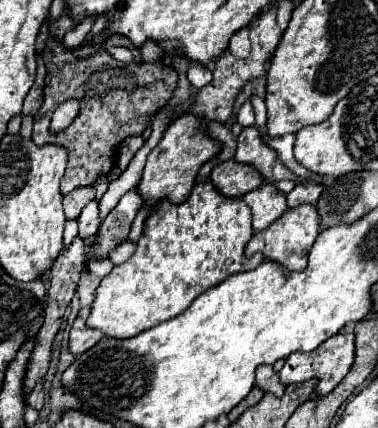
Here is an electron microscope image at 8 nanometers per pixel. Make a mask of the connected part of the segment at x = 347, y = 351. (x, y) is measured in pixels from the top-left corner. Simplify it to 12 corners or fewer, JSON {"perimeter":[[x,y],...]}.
{"perimeter":[[336,333],[310,353],[292,353],[280,383],[318,377],[328,395],[354,361],[354,335]]}

